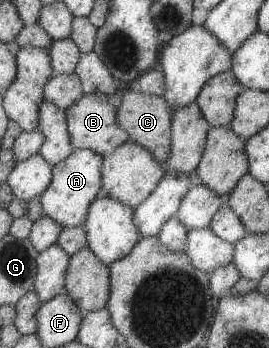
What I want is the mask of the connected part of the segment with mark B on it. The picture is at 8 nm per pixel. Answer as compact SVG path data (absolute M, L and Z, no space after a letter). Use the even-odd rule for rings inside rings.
M104 93L86 94L81 101L74 103L67 110L67 121L75 150L90 149L104 156L131 142L131 136L120 127L116 111L117 108L110 103L110 97Z

